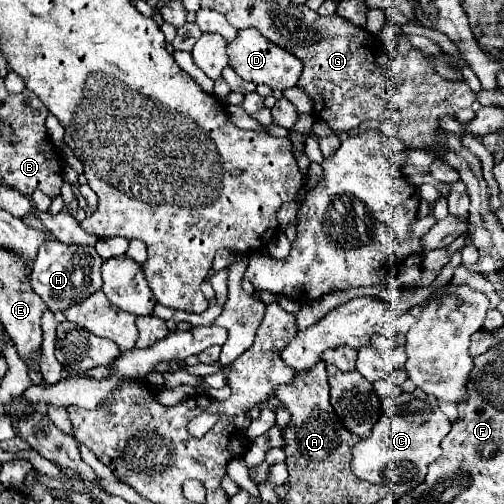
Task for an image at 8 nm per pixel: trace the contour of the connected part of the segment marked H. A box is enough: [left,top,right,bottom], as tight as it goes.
[31,239,103,311]

